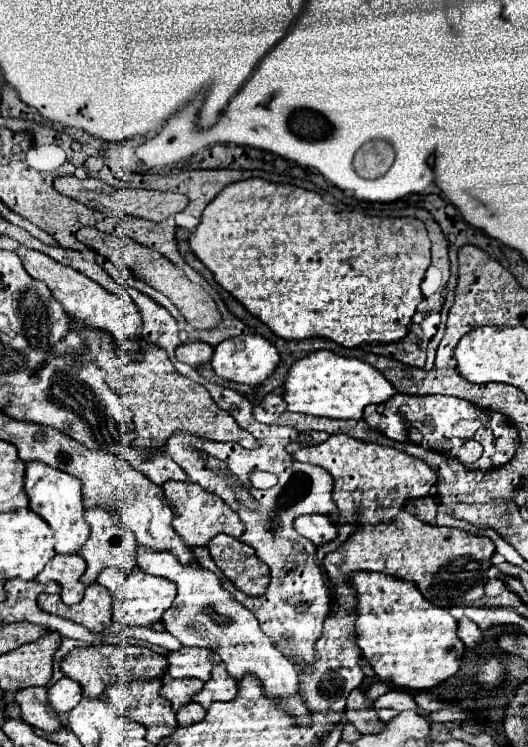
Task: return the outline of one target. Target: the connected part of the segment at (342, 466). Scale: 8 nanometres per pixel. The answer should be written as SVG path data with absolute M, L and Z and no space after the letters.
M331 435L319 445L297 449L293 457L301 463L319 465L333 477L333 503L337 505L335 517L347 519L353 525L391 521L403 509L407 499L429 495L429 489L437 481L433 469L421 459L393 447L357 441L349 435Z

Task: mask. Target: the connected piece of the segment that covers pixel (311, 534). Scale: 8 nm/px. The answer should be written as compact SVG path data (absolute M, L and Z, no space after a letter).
M299 515L295 519L295 529L299 535L307 537L313 545L323 545L327 541L333 541L337 537L337 529L335 529L335 521L331 521L329 515Z

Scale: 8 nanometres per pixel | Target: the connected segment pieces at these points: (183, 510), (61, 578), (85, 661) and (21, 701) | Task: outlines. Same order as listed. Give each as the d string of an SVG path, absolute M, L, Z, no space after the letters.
M167 481L163 485L165 491L165 501L167 505L171 505L173 509L173 529L177 531L177 535L185 541L187 547L203 547L211 541L211 537L225 533L231 537L241 537L245 527L239 521L237 511L233 511L219 495L209 493L205 489L201 489L197 483L187 483L187 481Z
M55 555L47 565L45 569L37 575L37 581L39 583L47 583L47 581L57 581L61 585L61 599L65 605L75 605L83 599L83 593L85 593L85 585L81 583L81 575L85 571L85 561L79 557L79 555Z
M95 645L95 647L77 647L61 659L61 671L81 683L85 697L99 697L103 689L115 681L115 677L147 677L155 679L167 671L167 659L151 649L139 645Z
M45 687L5 691L5 699L19 705L21 717L33 727L39 727L43 731L55 731L55 727L61 727L61 717L53 711L53 707L49 707Z

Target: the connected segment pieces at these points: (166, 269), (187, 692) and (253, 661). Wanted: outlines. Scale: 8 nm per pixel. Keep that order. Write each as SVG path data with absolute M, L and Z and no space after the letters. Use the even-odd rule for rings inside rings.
M83 227L77 231L77 239L87 245L89 249L101 253L103 257L107 257L109 261L113 261L117 267L125 267L129 269L139 281L147 283L149 287L161 291L165 297L171 299L171 303L181 311L181 315L187 319L187 323L195 329L215 329L221 323L221 313L215 305L215 301L209 297L209 293L197 285L191 283L185 273L175 267L169 259L165 259L163 255L159 255L157 251L151 251L139 243L135 243L133 239L127 239L123 235L111 235L111 233L103 233L99 229L93 227Z
M165 673L161 695L171 701L173 711L179 711L183 705L193 701L193 695L199 693L203 689L203 685L205 683L201 679L175 679Z
M137 547L137 565L153 575L167 577L177 585L177 601L163 613L163 625L165 629L175 635L183 645L191 647L209 647L213 649L221 661L227 667L227 673L233 675L233 679L241 681L245 675L257 677L257 681L263 687L263 693L279 707L295 719L301 727L311 727L313 715L307 709L301 693L299 693L299 671L295 665L271 643L271 639L259 629L257 619L247 611L243 605L235 603L231 595L221 587L219 577L203 567L183 567L175 555L171 553L155 553L151 549ZM205 607L213 607L215 613L223 613L233 623L215 623L209 615L203 613Z

